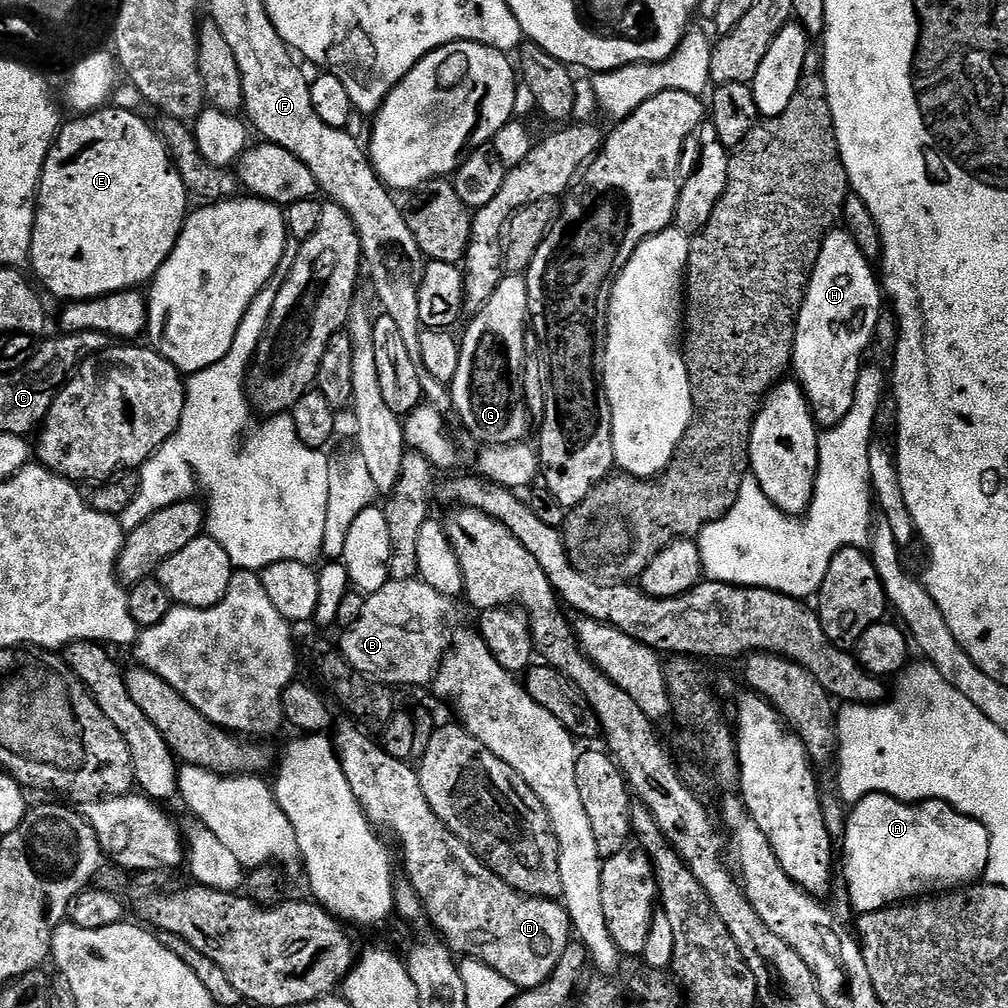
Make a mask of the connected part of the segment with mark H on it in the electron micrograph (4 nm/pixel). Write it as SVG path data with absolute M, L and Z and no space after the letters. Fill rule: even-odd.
M833 230L822 242L822 250L818 254L818 262L812 271L808 289L804 291L804 301L800 307L800 316L796 319L796 340L792 351L792 368L795 379L804 389L804 397L812 408L812 415L821 429L832 430L850 414L850 410L858 402L856 383L862 380L862 361L866 356L865 345L856 344L856 328L864 328L864 336L871 338L875 324L882 313L882 284L872 273L873 265L858 250L858 242L846 230Z

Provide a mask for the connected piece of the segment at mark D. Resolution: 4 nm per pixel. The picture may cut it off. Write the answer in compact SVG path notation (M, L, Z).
M344 718L348 720L337 719L334 724L334 743L336 745L336 757L342 766L342 774L346 774L346 782L350 782L350 790L354 790L354 798L362 806L362 810L366 814L366 818L377 829L392 832L394 839L400 843L400 856L404 859L404 872L407 883L412 885L416 891L416 897L424 903L424 910L427 919L432 919L436 923L439 935L445 944L452 949L457 957L477 960L486 966L490 966L494 970L498 970L498 974L502 974L502 978L506 978L515 986L517 990L529 989L541 986L542 982L546 982L554 974L555 968L558 966L559 959L562 958L563 951L566 950L568 944L573 939L572 920L568 916L568 912L563 903L556 898L545 898L542 896L524 896L518 890L514 890L506 882L502 882L502 878L498 878L498 874L494 874L488 867L482 863L480 857L474 855L461 840L457 838L451 830L444 825L438 818L438 814L434 814L434 810L430 806L430 802L426 802L426 794L422 794L422 782L420 781L419 771L408 760L399 760L390 754L386 754L386 750L379 743L376 744L359 728L361 725L355 719Z

